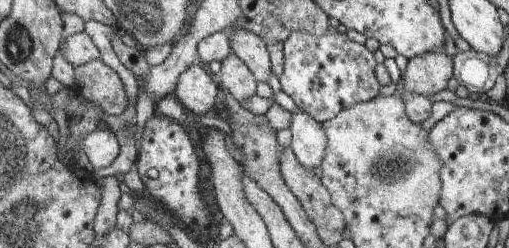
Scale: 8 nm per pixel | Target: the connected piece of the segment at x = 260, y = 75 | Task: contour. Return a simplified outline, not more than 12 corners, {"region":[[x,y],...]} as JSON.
{"region":[[230,28],[232,52],[258,81],[272,73],[265,41],[246,28]]}

